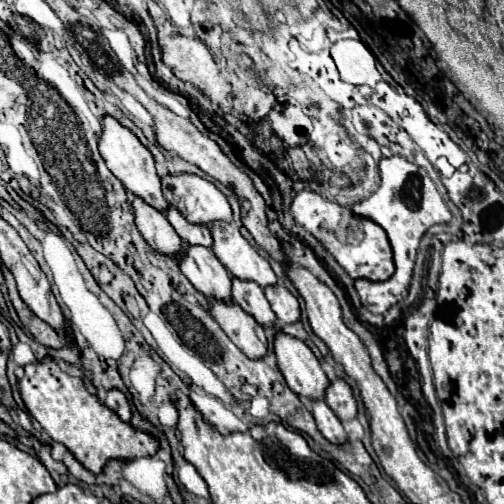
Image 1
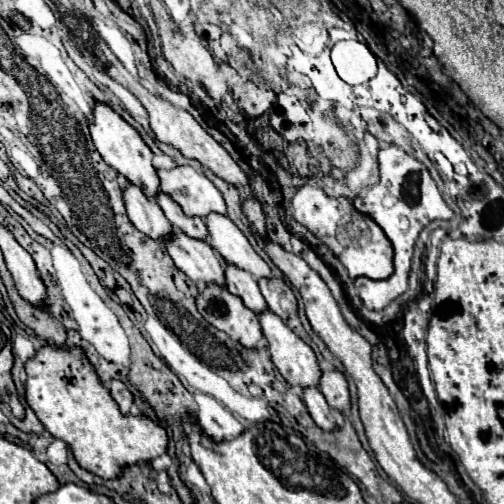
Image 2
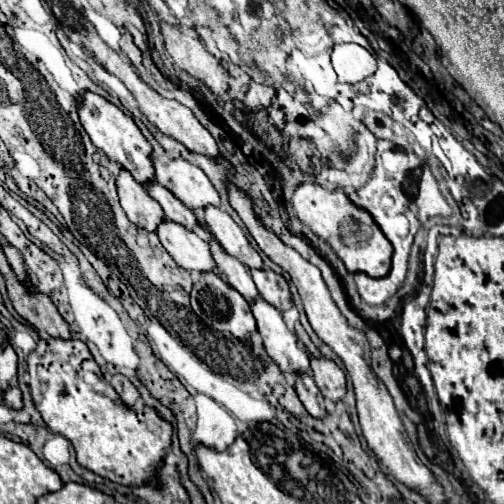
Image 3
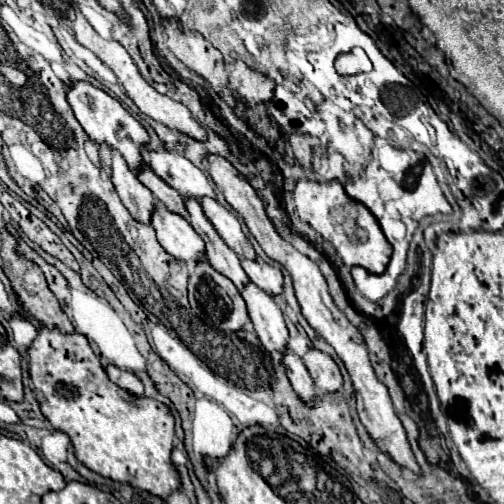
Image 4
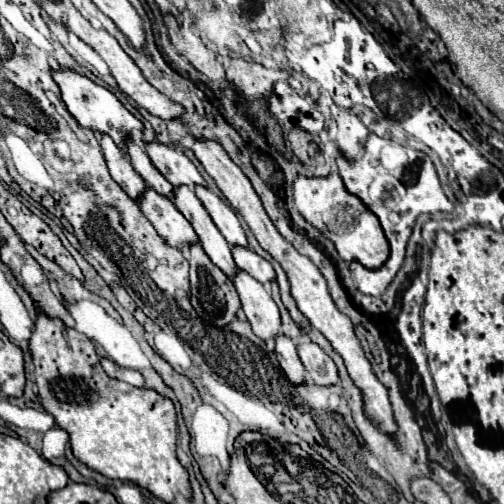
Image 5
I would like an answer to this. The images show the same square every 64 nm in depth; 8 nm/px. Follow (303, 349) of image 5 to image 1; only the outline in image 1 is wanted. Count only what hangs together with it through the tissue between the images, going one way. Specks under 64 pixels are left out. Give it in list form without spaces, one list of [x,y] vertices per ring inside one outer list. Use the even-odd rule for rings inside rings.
[[[334,378],[330,382],[326,390],[326,404],[334,410],[340,420],[354,420],[358,414],[358,404],[354,400],[352,388],[340,378]]]

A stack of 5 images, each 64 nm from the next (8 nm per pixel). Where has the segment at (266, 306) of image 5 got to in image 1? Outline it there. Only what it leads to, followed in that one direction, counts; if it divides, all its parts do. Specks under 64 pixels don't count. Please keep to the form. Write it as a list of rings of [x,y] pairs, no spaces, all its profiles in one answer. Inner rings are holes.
[[[274,330],[274,352],[290,390],[306,400],[322,400],[330,384],[312,350],[298,338]]]

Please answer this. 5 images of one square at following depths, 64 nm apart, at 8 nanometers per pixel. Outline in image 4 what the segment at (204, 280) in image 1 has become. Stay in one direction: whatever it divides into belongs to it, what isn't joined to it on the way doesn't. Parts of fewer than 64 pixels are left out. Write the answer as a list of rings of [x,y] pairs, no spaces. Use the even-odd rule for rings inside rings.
[[[156,206],[152,226],[158,234],[158,242],[162,244],[162,248],[176,260],[184,264],[196,264],[204,260],[206,244],[182,216],[176,216],[166,208]]]

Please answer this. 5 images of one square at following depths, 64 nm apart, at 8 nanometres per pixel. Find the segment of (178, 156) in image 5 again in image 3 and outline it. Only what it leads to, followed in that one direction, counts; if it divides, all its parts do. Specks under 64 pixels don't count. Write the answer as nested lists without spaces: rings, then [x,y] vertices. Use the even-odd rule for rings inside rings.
[[[178,158],[170,164],[154,162],[156,182],[168,188],[184,206],[202,212],[206,206],[220,206],[220,196],[208,176],[194,164]]]

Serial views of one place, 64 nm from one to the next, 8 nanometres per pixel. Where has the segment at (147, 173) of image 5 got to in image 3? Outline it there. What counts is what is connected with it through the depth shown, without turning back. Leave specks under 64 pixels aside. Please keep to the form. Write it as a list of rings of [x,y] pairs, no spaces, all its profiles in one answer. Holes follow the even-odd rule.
[[[150,182],[146,186],[146,190],[162,206],[168,220],[172,220],[176,224],[182,224],[188,230],[200,230],[196,214],[190,208],[186,208],[180,200],[176,200],[176,196],[172,196],[172,192],[168,192],[164,186],[160,186],[158,182]]]

